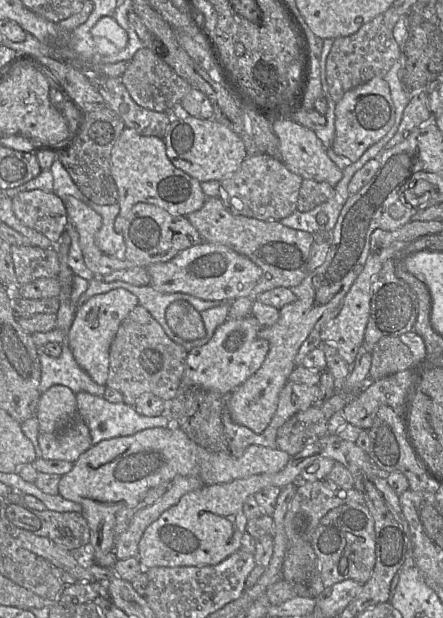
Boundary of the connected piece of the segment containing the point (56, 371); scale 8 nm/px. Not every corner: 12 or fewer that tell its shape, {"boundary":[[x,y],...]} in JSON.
{"boundary":[[66,343],[57,358],[40,352],[40,393],[63,385],[75,394],[102,396]]}

